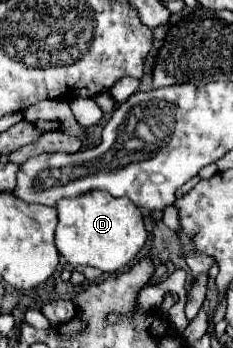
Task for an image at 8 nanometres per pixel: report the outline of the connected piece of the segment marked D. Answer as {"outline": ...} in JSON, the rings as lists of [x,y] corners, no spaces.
{"outline":[[[91,190],[77,198],[63,198],[57,210],[59,224],[55,244],[59,254],[75,268],[93,266],[105,274],[115,274],[141,252],[149,238],[139,208],[129,198],[115,198],[103,190]]]}

